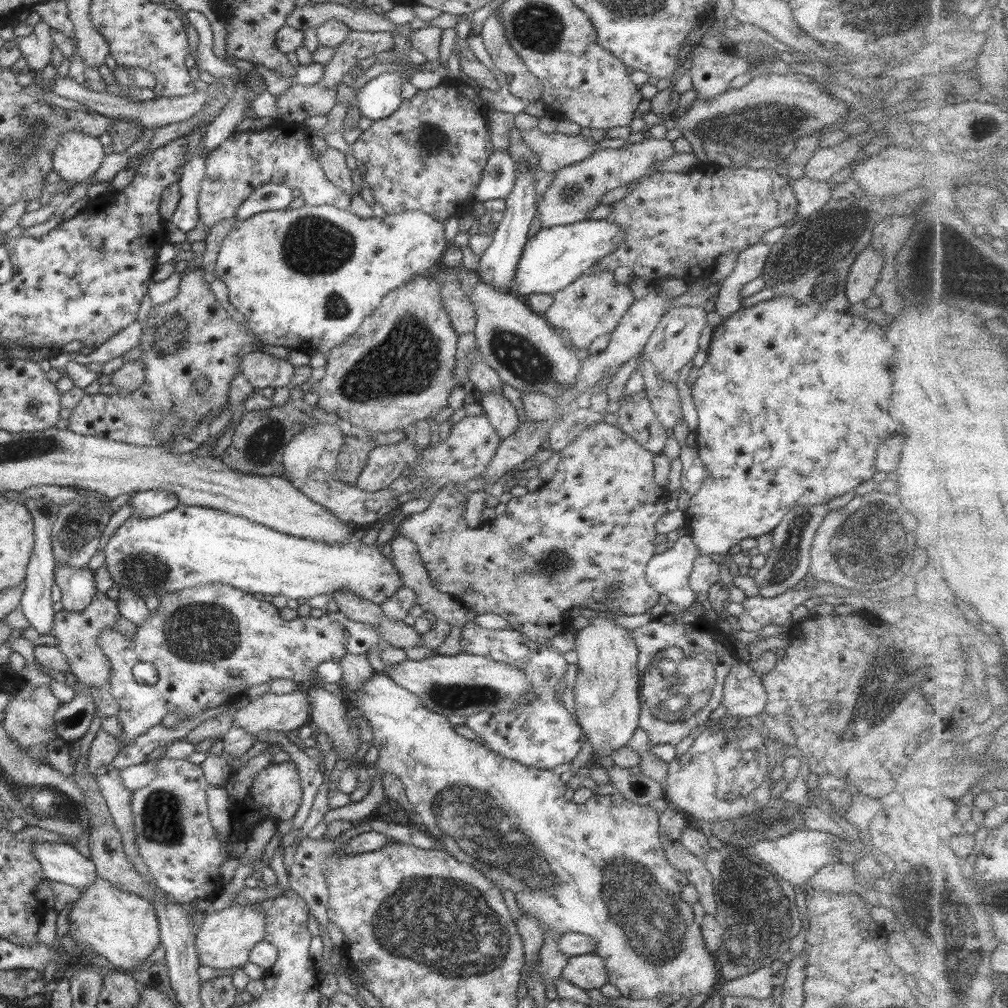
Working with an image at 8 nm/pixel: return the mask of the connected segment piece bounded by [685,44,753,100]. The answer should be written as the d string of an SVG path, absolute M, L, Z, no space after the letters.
M695 45L691 67L685 72L690 77L692 90L697 92L696 98L715 98L729 89L733 78L742 75L753 68L740 58L730 54L727 50L712 52Z

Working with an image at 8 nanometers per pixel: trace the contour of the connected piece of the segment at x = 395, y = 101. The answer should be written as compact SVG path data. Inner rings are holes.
M399 72L379 74L376 78L359 84L356 106L360 116L372 121L389 116L401 102L402 78Z

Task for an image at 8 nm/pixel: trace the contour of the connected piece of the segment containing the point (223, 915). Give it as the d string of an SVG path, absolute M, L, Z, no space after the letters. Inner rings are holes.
M233 904L215 913L208 911L197 930L194 930L194 948L198 964L209 968L221 968L221 970L243 966L248 961L253 946L263 941L264 929L265 918L253 905Z

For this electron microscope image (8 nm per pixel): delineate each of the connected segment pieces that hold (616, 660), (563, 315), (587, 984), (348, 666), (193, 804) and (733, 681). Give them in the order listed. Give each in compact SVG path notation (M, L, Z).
M604 612L602 616L597 615L589 618L589 625L579 629L575 635L575 652L577 654L576 678L573 689L574 717L583 731L587 743L592 748L594 761L601 756L610 755L613 750L625 746L625 743L633 736L633 731L638 727L638 716L641 704L638 698L638 669L637 647L629 630L615 625L611 617L614 613Z
M597 270L597 273L587 272L581 275L571 284L555 292L551 304L540 315L553 328L565 330L575 350L585 350L597 336L611 334L634 300L628 285L617 283L611 270Z
M593 953L569 957L559 977L583 990L599 988L607 983L603 960Z
M343 654L338 662L341 669L341 687L352 696L363 687L363 684L375 671L371 669L364 654Z
M162 756L157 760L155 777L143 788L131 791L131 816L133 816L135 844L139 847L141 858L149 869L148 874L159 892L179 906L186 906L197 899L212 902L219 896L219 891L224 885L218 867L230 856L227 851L227 840L217 837L215 829L209 822L205 798L207 785L200 765L188 762L187 759Z
M733 661L723 681L720 706L731 716L756 717L766 705L760 676L746 663Z

